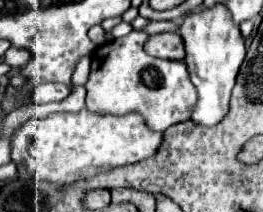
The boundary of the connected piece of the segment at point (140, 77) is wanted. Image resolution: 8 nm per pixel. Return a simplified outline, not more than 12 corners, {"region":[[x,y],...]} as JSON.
{"region":[[145,32],[91,56],[87,108],[137,110],[163,132],[197,100],[185,64]]}

